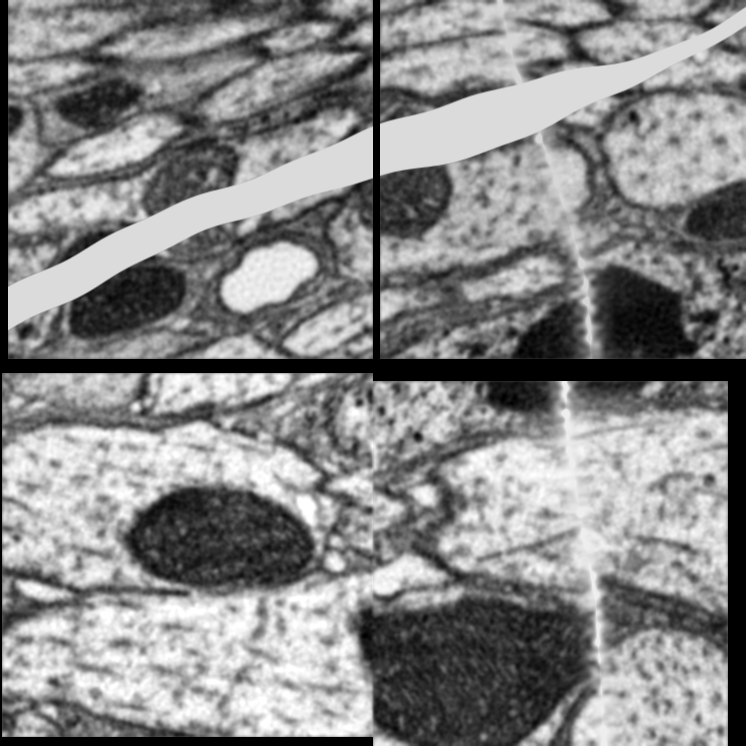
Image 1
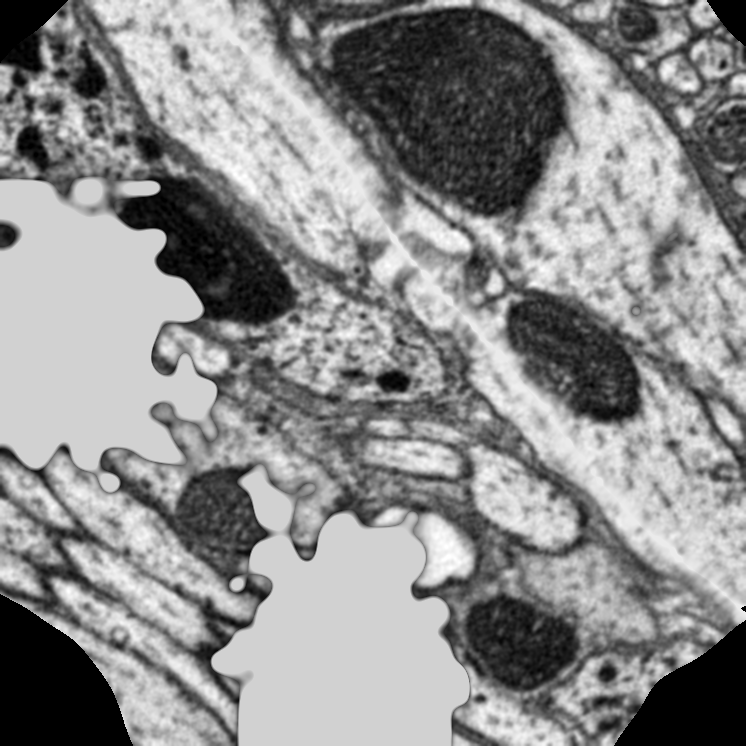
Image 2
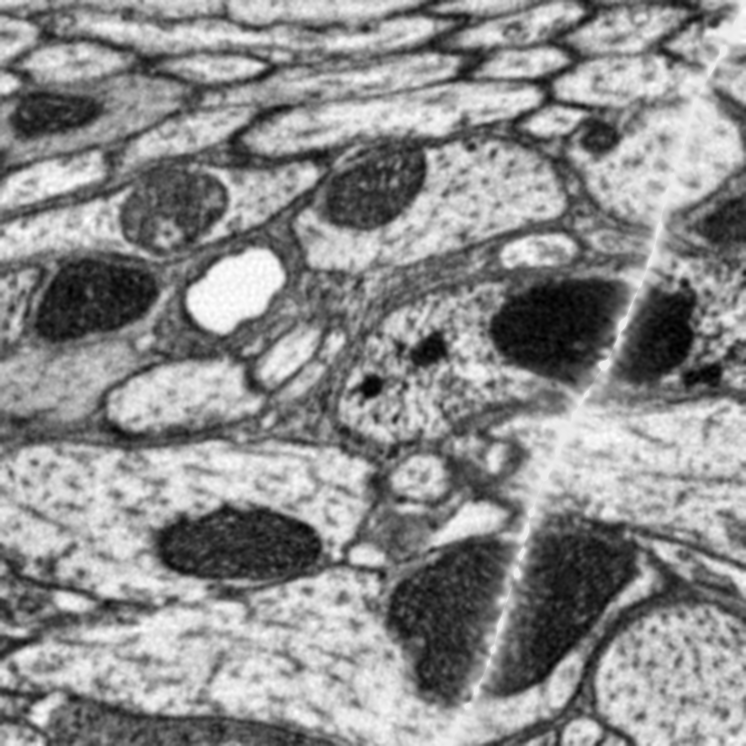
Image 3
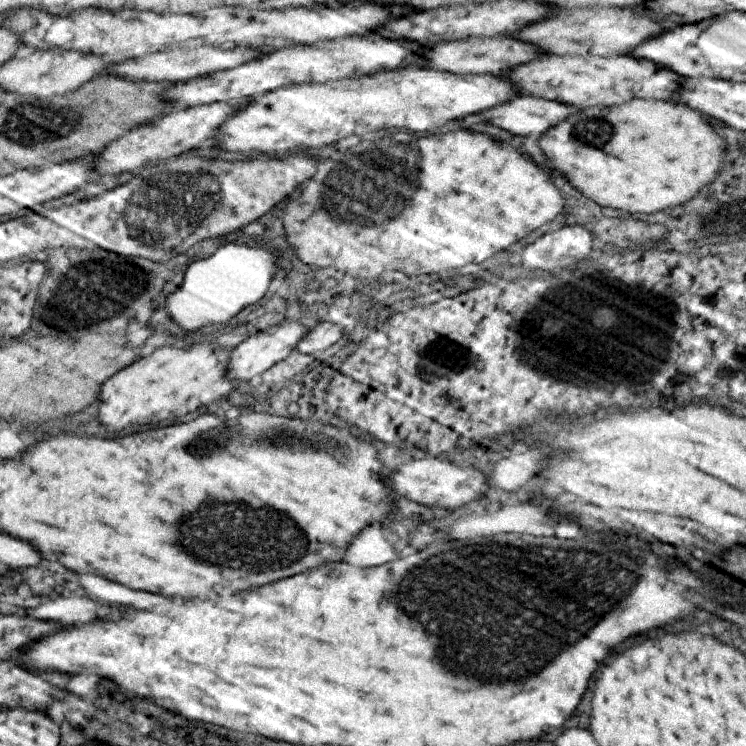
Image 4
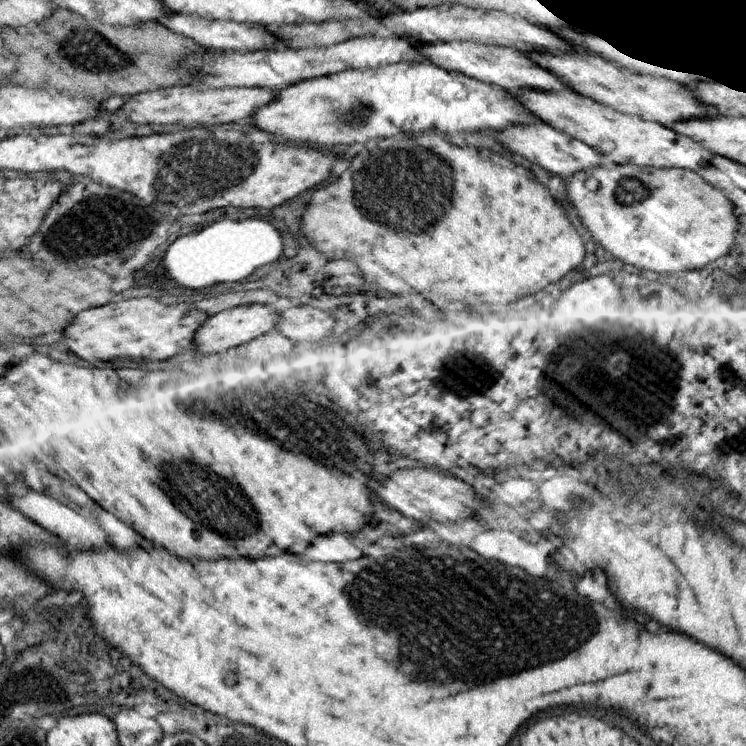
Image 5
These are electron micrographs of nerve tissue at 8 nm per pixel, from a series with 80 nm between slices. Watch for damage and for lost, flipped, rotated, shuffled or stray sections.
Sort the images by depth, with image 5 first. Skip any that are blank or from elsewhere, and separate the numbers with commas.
5, 4, 3, 2, 1

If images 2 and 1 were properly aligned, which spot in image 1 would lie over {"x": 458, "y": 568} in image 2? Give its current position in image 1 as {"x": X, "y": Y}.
{"x": 216, "y": 298}

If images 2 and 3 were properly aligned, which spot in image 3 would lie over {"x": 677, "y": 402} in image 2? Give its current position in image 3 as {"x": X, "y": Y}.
{"x": 100, "y": 579}

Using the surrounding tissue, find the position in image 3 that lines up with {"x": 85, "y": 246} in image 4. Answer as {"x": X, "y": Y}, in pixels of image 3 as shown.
{"x": 78, "y": 249}

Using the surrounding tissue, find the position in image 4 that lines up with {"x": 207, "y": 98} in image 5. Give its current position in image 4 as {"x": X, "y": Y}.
{"x": 148, "y": 135}

